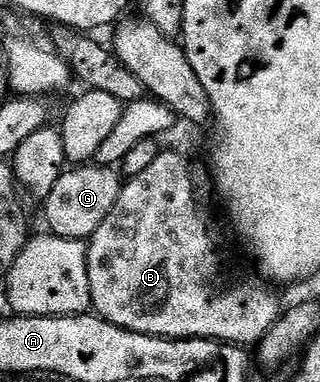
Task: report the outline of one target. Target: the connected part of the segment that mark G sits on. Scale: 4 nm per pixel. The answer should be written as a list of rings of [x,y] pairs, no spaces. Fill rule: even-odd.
[[[84,163],[61,172],[58,183],[54,183],[54,187],[42,201],[44,221],[48,224],[47,232],[53,237],[83,242],[87,242],[88,237],[95,238],[105,228],[104,220],[113,216],[121,188],[121,170],[111,165]]]

